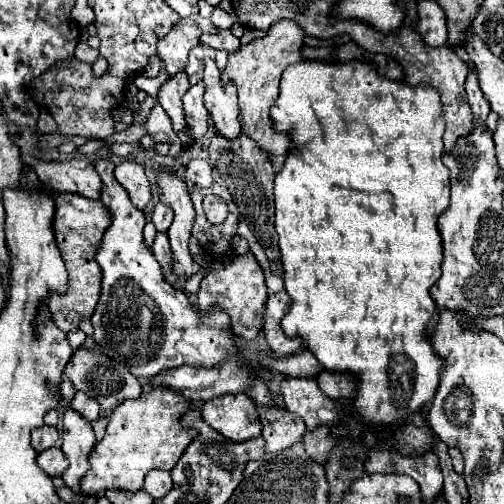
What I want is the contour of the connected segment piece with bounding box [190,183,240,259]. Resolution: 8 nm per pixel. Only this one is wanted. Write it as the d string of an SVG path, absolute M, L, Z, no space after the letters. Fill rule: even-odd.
M214 183L212 187L208 189L202 189L202 187L192 187L190 189L190 197L192 197L192 203L194 203L194 209L196 209L196 221L194 221L194 229L192 229L192 235L200 241L202 249L210 255L210 257L222 257L222 255L228 255L232 253L230 251L230 241L232 237L236 235L236 225L238 225L238 217L240 217L240 211L236 207L236 203L232 201L232 195L228 193L228 189L224 189L222 185ZM206 195L220 195L226 199L228 203L228 217L222 225L212 225L208 219L206 219L206 213L202 209L202 199Z

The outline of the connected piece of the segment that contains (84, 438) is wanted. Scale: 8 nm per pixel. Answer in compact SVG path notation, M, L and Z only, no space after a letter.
M58 389L58 397L60 397L60 407L64 407L64 413L62 413L62 451L64 451L66 459L70 461L70 467L64 471L62 479L70 489L80 491L78 481L90 469L88 455L90 455L96 439L94 439L94 431L92 431L90 423L84 421L84 417L80 417L80 413L76 413L72 409L72 405L66 401L66 397L62 395L60 389Z

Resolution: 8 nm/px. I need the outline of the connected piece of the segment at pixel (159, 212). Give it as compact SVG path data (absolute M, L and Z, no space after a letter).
M158 203L158 205L154 207L154 217L152 217L152 221L154 221L154 225L156 225L156 230L158 232L166 232L172 223L173 216L174 213L168 205Z

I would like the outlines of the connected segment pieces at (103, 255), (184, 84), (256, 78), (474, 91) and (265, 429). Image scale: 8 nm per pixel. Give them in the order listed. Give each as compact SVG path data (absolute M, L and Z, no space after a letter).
M100 157L94 161L94 169L102 179L100 201L112 215L112 223L106 229L96 251L96 263L102 269L102 291L100 291L100 301L96 305L96 311L90 317L90 323L94 327L94 343L96 343L94 349L108 355L112 361L128 367L128 371L134 377L154 377L164 369L174 369L180 365L216 367L232 357L242 359L240 349L236 347L236 335L230 329L230 317L218 305L214 305L210 313L202 313L190 301L184 289L176 289L172 283L164 279L160 263L156 261L152 249L144 243L144 235L142 235L142 229L146 225L144 211L132 205L126 189L114 177L114 167L116 165L108 157Z
M180 71L180 73L176 73L176 77L168 77L158 91L158 101L164 107L164 111L168 113L168 117L172 119L176 133L186 125L184 109L182 109L182 95L188 91L188 87L190 87L188 77L184 71Z
M280 19L270 29L268 35L250 41L248 45L240 45L236 53L228 55L228 63L224 69L224 83L230 79L234 81L238 89L238 103L240 103L240 123L242 131L248 133L262 151L272 155L286 155L290 149L290 137L288 133L276 131L270 119L270 107L276 103L278 97L278 85L284 69L292 63L304 61L302 49L304 49L306 33L300 25L296 25L292 19Z
M470 69L470 71L468 71L468 77L466 77L464 87L466 87L466 99L468 99L470 107L472 107L474 117L480 119L480 121L486 121L486 117L488 117L488 113L490 113L490 105L488 105L488 101L484 99L484 95L480 93L480 81L478 81L476 69Z
M260 409L260 423L262 423L262 437L266 439L266 451L276 453L292 447L294 443L302 441L306 425L294 413L284 409Z

